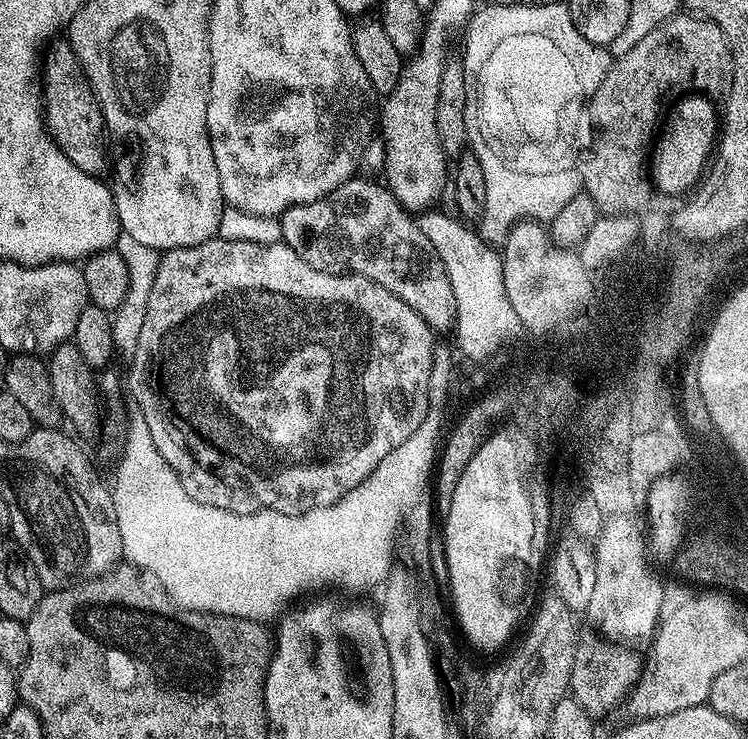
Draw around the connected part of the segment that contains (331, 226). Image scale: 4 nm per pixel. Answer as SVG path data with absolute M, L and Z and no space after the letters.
M360 179L347 180L314 202L295 204L293 208L280 213L278 219L282 226L283 243L288 244L290 250L302 258L302 262L310 262L314 270L365 276L378 282L378 286L400 296L402 302L406 302L406 306L417 312L437 333L451 333L457 327L454 287L450 284L446 266L430 242L429 233L412 221L415 220L413 213L399 204L383 183L375 184L372 180Z

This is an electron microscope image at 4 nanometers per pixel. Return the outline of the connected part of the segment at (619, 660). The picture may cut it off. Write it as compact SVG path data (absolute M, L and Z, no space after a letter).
M604 642L606 644L588 644L577 647L570 695L577 700L593 718L600 718L612 712L620 703L629 699L630 693L637 686L642 673L642 656L631 652L631 647L620 642Z

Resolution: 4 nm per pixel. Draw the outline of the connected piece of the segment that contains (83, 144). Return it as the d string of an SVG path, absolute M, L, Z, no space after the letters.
M53 43L42 60L42 91L44 122L57 146L76 163L87 169L100 160L100 135L105 135L104 115L96 103L96 91L84 77L84 67L78 62L71 44Z

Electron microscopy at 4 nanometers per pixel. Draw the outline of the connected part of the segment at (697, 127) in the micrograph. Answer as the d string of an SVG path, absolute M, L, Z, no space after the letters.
M689 94L675 101L669 109L650 164L650 176L659 193L680 194L701 179L718 132L718 110L713 104L703 94Z

